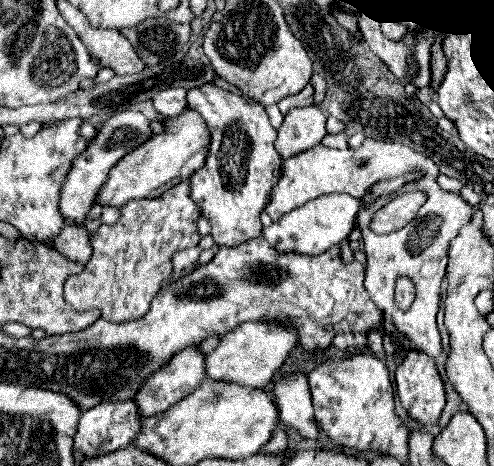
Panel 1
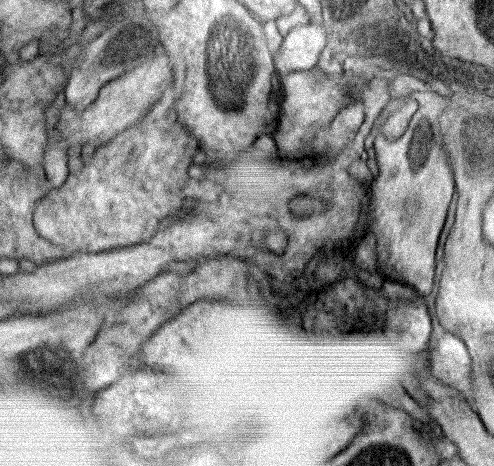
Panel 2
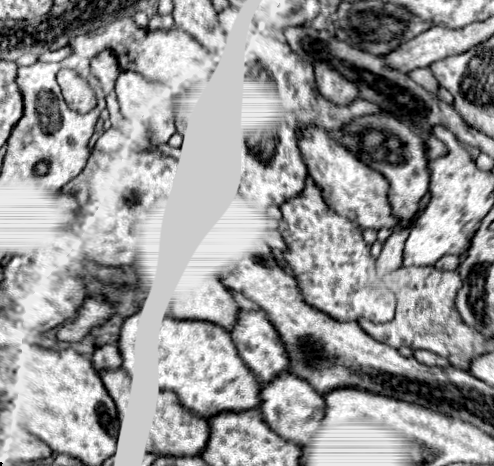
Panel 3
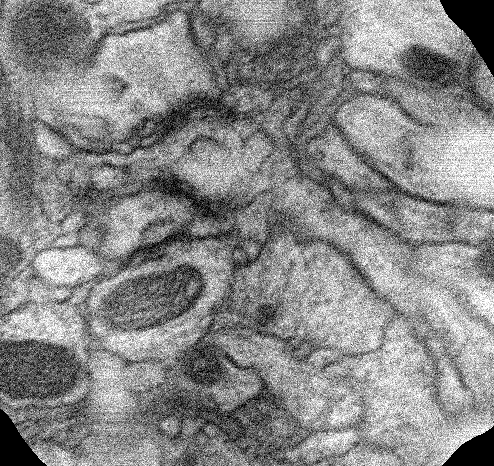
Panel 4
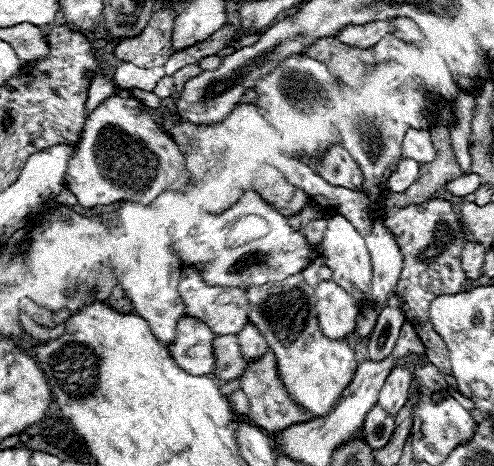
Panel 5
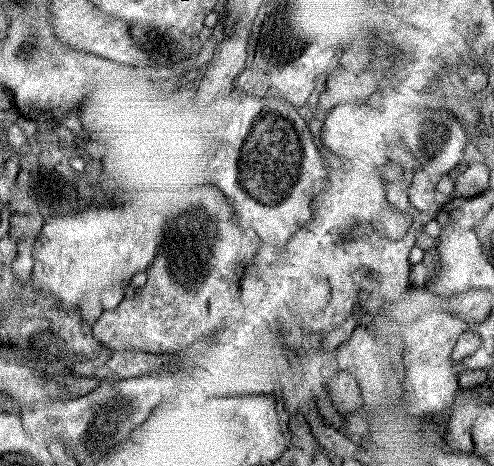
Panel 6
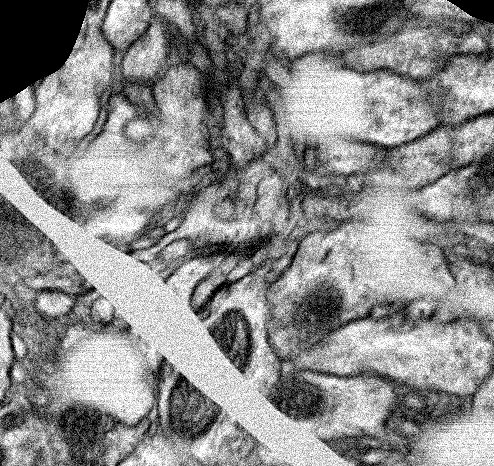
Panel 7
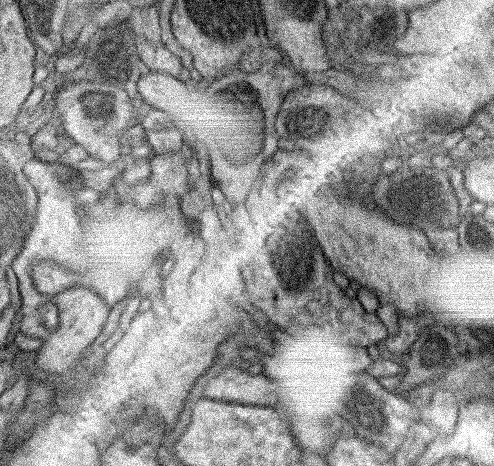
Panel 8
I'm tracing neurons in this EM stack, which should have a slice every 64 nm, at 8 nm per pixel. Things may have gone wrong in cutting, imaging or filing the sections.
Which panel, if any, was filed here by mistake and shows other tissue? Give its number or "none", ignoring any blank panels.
5

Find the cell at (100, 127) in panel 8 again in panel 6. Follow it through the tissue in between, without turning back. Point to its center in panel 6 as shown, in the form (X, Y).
(436, 138)

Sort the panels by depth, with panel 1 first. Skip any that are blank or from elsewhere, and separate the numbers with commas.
1, 3, 2, 4, 7, 6, 8

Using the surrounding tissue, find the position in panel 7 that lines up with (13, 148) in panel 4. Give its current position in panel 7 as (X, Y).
(27, 325)

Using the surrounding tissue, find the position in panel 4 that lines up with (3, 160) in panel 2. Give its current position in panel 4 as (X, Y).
(342, 402)

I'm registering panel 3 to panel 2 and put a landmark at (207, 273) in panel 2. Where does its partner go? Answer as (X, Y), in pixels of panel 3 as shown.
(228, 306)

